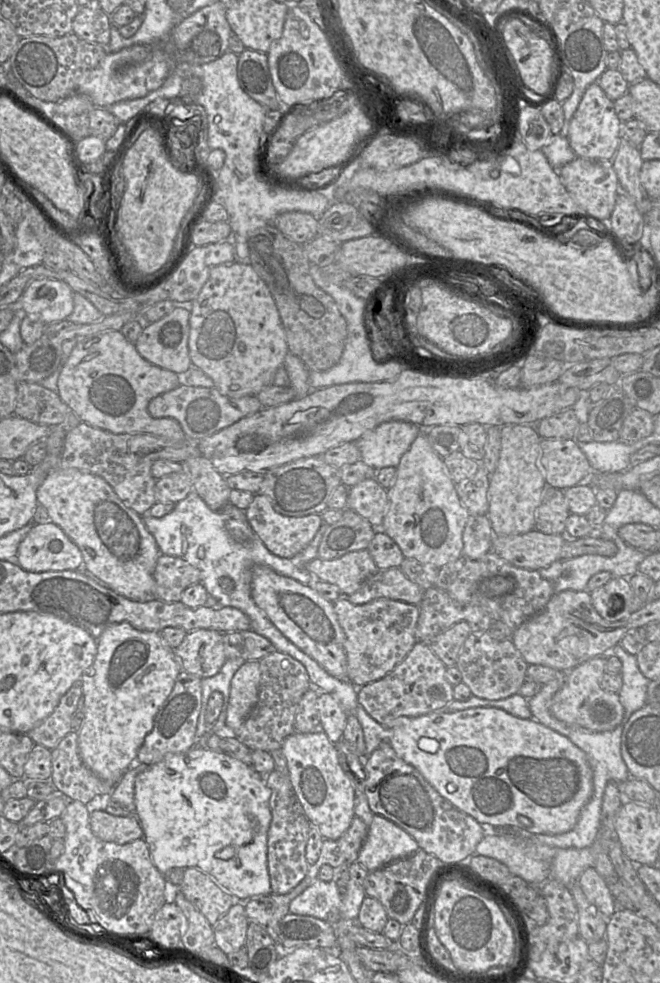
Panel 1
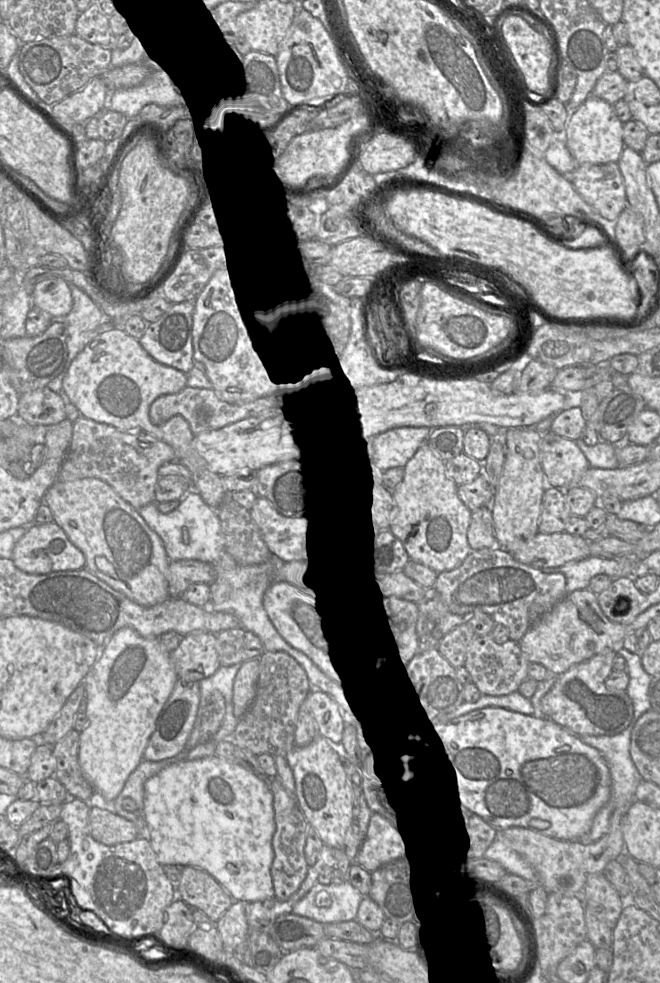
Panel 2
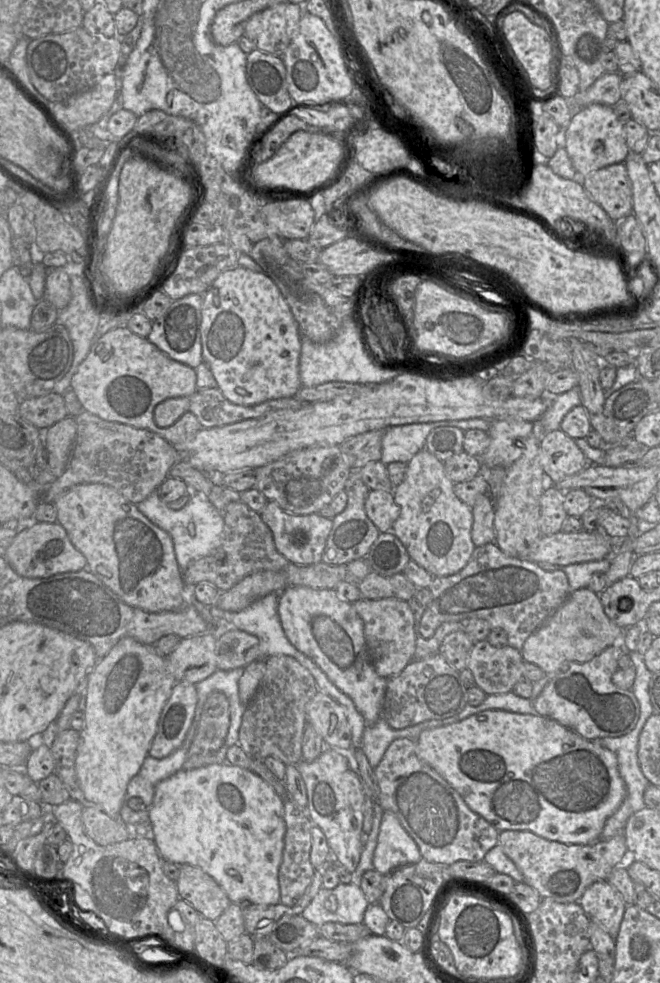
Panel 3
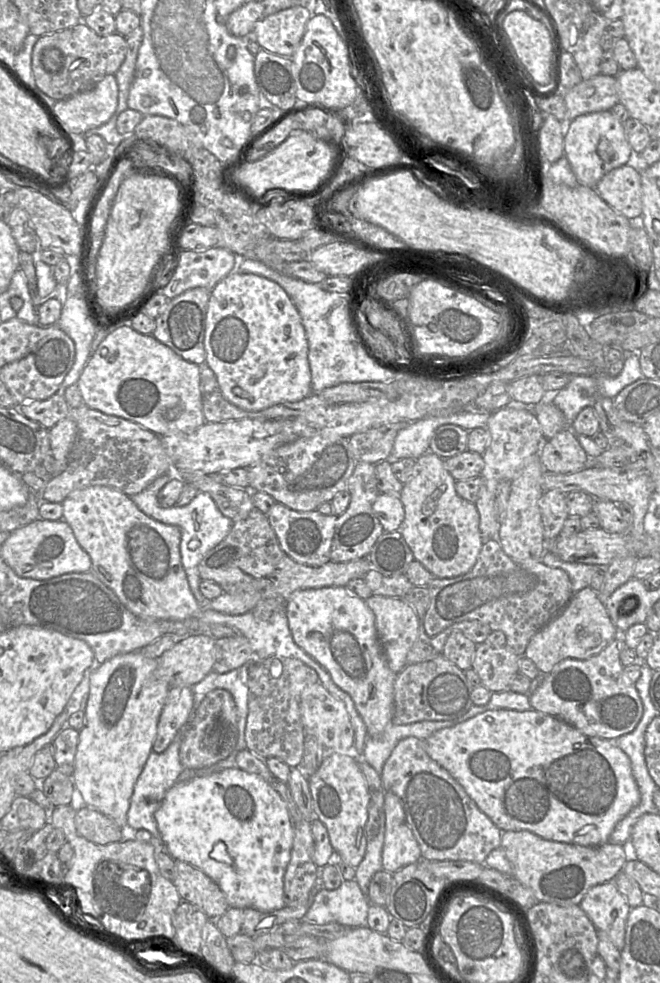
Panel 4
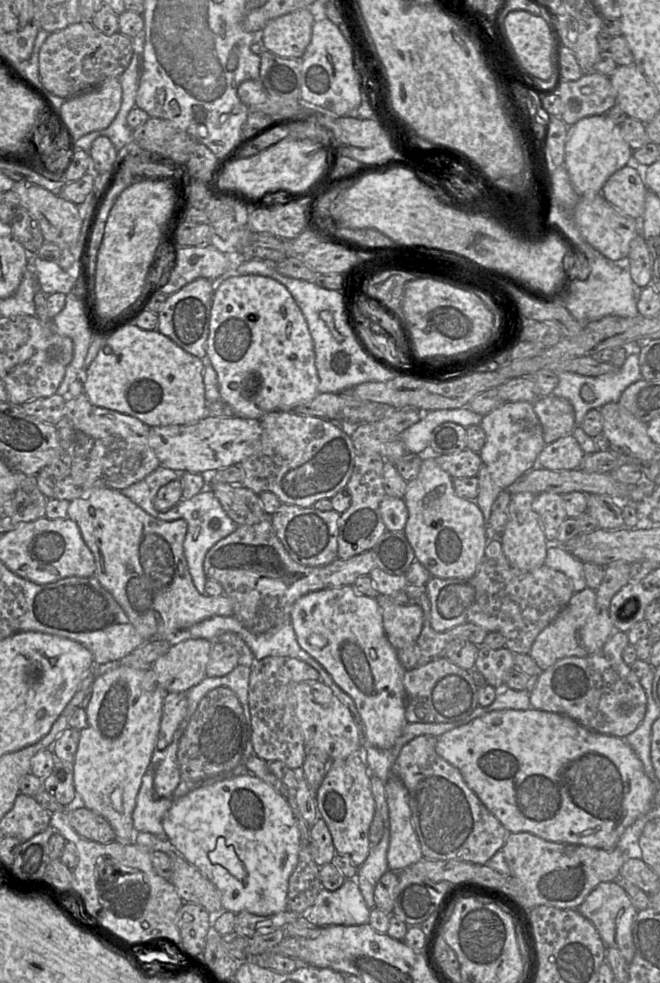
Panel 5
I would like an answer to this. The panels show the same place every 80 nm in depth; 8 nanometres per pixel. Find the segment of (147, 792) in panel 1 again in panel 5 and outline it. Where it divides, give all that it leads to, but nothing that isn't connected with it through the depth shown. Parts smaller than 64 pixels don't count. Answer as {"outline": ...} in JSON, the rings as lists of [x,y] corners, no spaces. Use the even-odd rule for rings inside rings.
{"outline":[[[245,774],[198,788],[174,800],[162,826],[174,848],[217,888],[224,910],[258,916],[287,910],[288,881],[298,863],[301,839],[287,800],[269,784]]]}

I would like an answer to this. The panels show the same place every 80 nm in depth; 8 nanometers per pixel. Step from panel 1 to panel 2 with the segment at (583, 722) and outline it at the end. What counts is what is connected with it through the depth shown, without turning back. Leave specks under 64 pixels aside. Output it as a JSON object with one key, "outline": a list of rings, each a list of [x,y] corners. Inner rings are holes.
{"outline":[[[613,649],[604,651],[556,676],[554,685],[541,699],[542,716],[577,736],[615,735],[625,730],[633,719],[632,701],[625,691],[610,690],[605,686],[606,678],[613,671],[612,664],[616,655],[617,653]]]}

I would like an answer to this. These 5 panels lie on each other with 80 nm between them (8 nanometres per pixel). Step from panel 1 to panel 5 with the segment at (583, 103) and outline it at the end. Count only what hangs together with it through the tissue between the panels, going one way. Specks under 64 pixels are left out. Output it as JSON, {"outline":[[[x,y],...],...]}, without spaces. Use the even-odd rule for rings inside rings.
{"outline":[[[592,115],[583,117],[568,127],[564,166],[580,196],[601,194],[604,184],[615,172],[627,164],[633,164],[633,151],[622,137],[620,125],[607,115]]]}

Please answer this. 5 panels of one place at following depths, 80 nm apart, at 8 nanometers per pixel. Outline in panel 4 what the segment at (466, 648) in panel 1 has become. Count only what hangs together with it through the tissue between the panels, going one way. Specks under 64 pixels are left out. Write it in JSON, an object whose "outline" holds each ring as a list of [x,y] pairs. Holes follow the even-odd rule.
{"outline":[[[487,641],[477,645],[472,661],[481,685],[493,692],[509,690],[512,677],[519,671],[519,656],[510,648],[493,647]]]}

